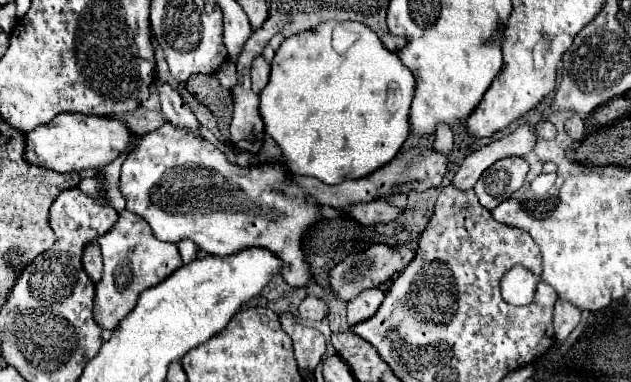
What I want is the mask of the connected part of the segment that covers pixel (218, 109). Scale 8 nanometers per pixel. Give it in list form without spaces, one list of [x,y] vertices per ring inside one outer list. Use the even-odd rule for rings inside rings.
[[[194,74],[194,76],[190,76],[188,82],[186,82],[186,90],[188,90],[190,94],[194,94],[194,96],[198,98],[198,102],[202,102],[202,104],[216,116],[218,126],[220,126],[220,130],[222,130],[222,136],[224,136],[226,142],[228,142],[228,138],[230,138],[228,128],[230,128],[230,120],[232,120],[234,102],[232,102],[232,94],[230,94],[226,88],[220,86],[216,74]]]

